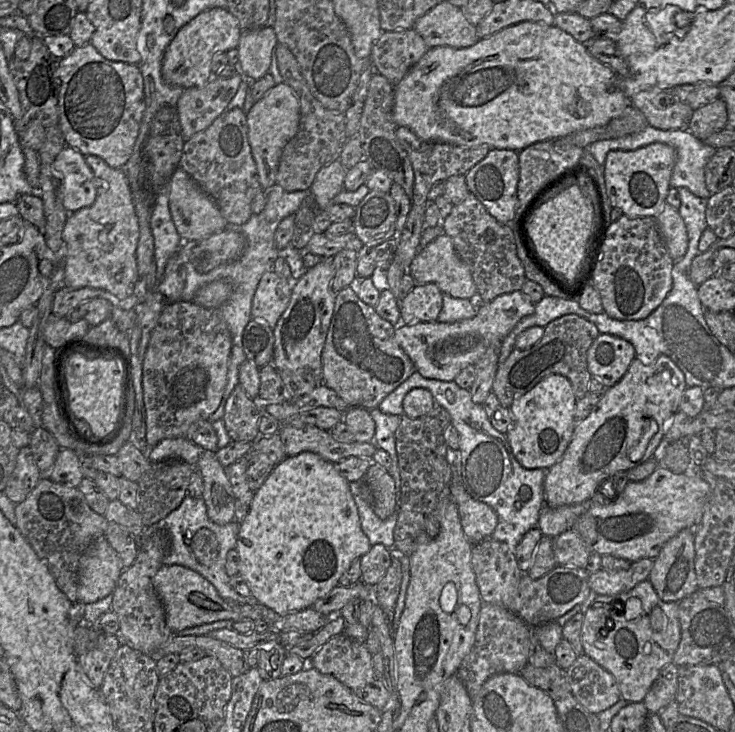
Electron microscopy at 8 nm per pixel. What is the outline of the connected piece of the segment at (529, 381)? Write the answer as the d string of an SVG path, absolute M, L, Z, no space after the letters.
M567 314L548 323L542 338L535 345L526 350L514 348L508 358L498 364L492 392L500 405L510 408L515 399L551 374L567 377L577 399L586 396L592 378L587 367L587 351L599 334L592 322L576 314Z

